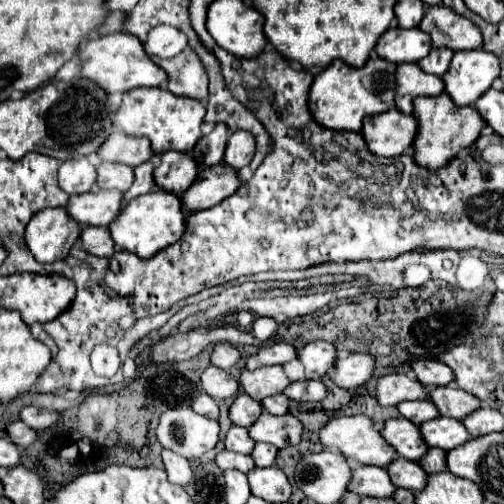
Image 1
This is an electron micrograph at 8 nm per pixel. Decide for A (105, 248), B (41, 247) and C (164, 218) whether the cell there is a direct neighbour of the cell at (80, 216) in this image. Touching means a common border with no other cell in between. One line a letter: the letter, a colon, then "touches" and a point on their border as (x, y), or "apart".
A: touches (94, 226)
B: touches (71, 216)
C: touches (116, 215)

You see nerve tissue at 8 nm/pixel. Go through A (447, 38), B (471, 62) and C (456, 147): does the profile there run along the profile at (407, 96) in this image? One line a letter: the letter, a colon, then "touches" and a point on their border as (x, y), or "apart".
A: apart
B: touches (443, 83)
C: touches (425, 96)

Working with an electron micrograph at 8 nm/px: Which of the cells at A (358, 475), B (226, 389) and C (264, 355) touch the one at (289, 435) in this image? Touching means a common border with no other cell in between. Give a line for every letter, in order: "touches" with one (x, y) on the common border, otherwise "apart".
A: apart
B: apart
C: apart

